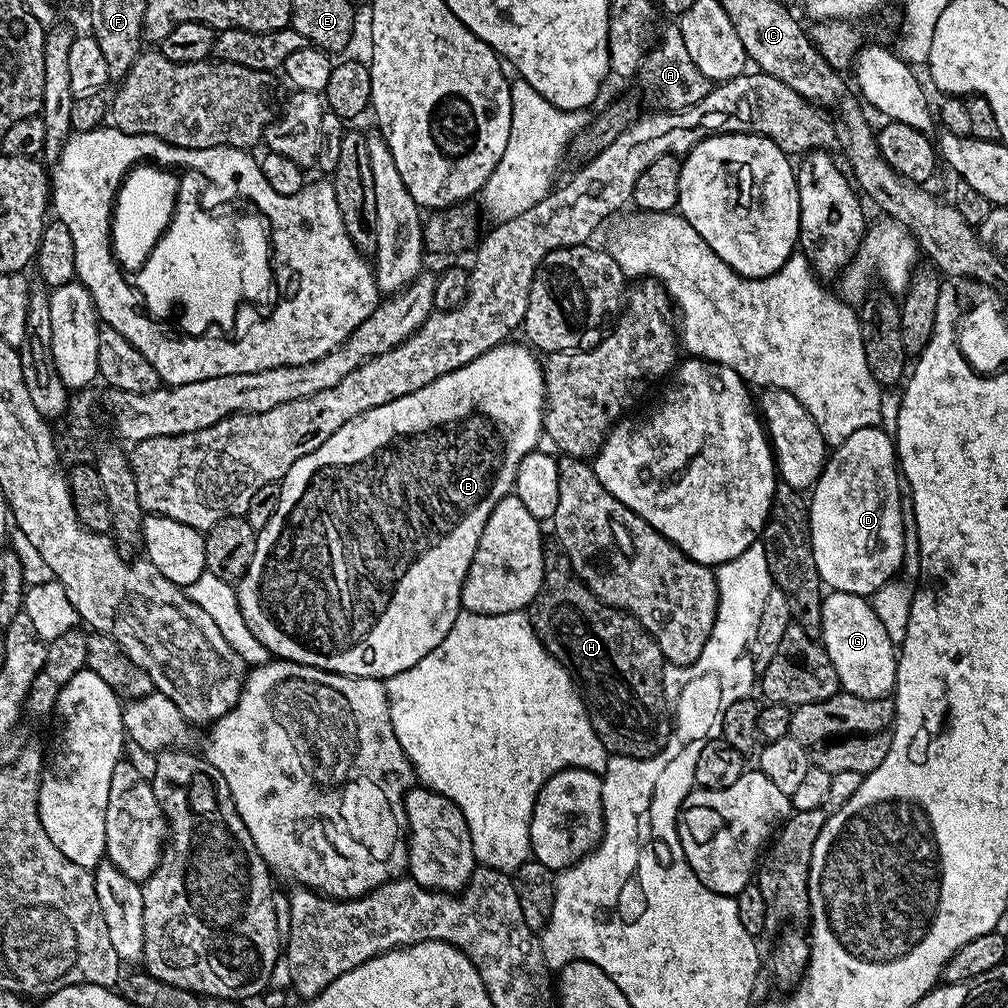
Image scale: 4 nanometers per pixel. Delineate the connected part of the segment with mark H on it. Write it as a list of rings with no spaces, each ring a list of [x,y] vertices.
[[[559,550],[545,551],[544,581],[526,611],[534,634],[543,642],[545,650],[571,672],[572,683],[584,699],[590,722],[609,754],[645,760],[662,751],[672,737],[674,720],[670,715],[670,700],[664,697],[666,661],[651,634],[630,613],[601,602],[579,580],[567,556]]]

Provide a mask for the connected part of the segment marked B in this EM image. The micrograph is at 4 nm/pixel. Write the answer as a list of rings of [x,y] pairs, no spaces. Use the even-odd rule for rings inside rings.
[[[505,342],[491,348],[486,354],[474,358],[474,362],[465,368],[430,382],[430,386],[422,386],[422,390],[414,390],[414,394],[386,402],[386,406],[366,410],[358,418],[346,422],[346,426],[334,430],[334,434],[330,434],[318,450],[306,454],[306,458],[298,458],[298,462],[290,466],[280,484],[278,510],[274,510],[274,518],[270,518],[270,522],[266,522],[264,529],[258,533],[254,558],[250,558],[246,574],[235,585],[242,618],[246,618],[246,626],[254,638],[266,646],[269,654],[343,676],[387,678],[422,662],[422,658],[426,658],[426,654],[430,654],[430,650],[446,638],[457,614],[462,611],[462,586],[470,570],[474,550],[478,550],[482,530],[494,506],[498,506],[501,498],[513,491],[518,462],[522,462],[526,454],[537,451],[539,444],[536,443],[540,436],[542,440],[544,432],[544,370],[541,361],[536,361],[537,353],[531,347],[512,343]]]

